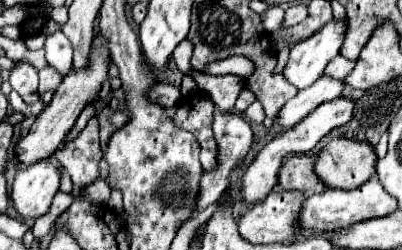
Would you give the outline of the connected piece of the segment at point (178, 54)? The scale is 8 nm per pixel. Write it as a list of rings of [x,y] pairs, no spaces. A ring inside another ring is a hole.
[[[187,39],[183,43],[179,43],[177,49],[173,51],[173,61],[177,63],[179,71],[183,71],[183,73],[191,73],[191,65],[189,65],[191,51],[193,51],[193,45]]]

